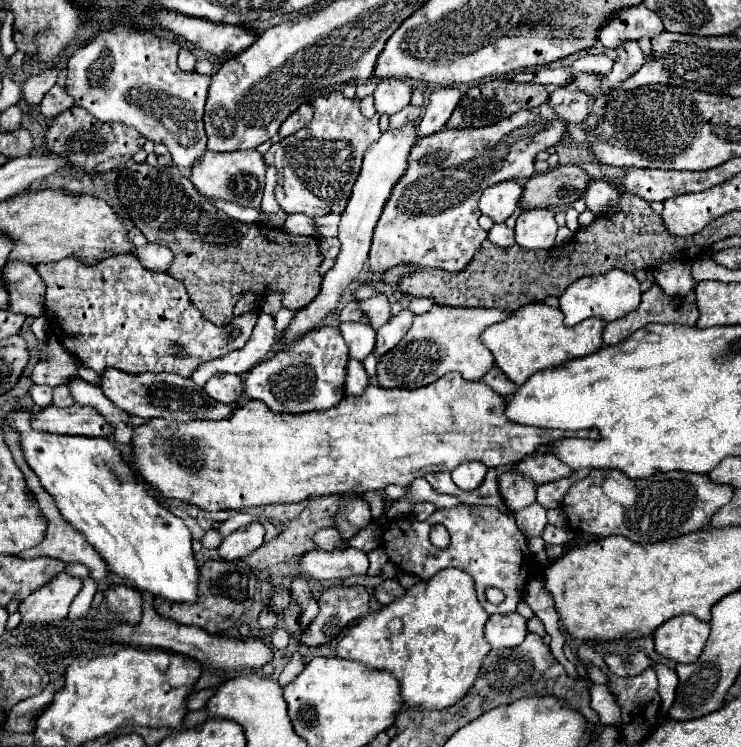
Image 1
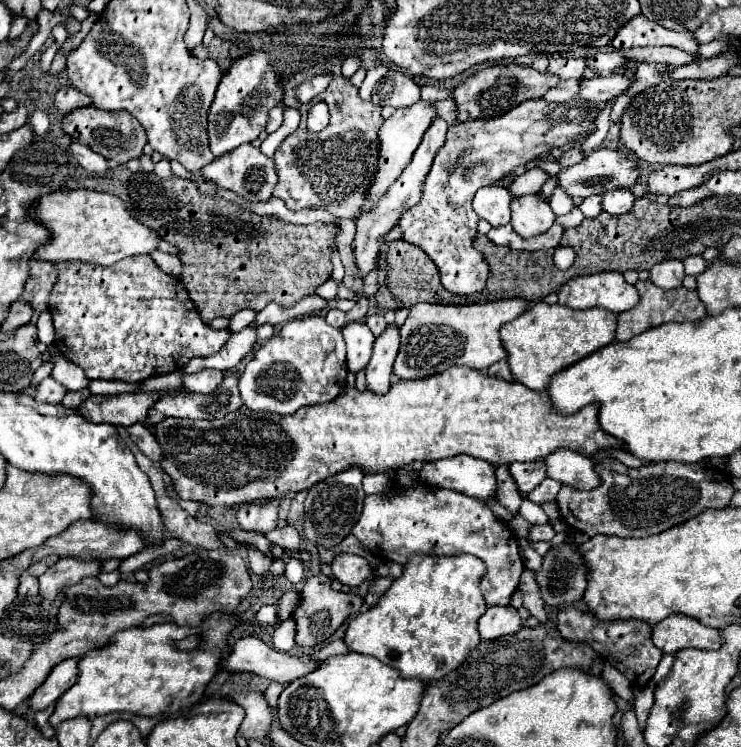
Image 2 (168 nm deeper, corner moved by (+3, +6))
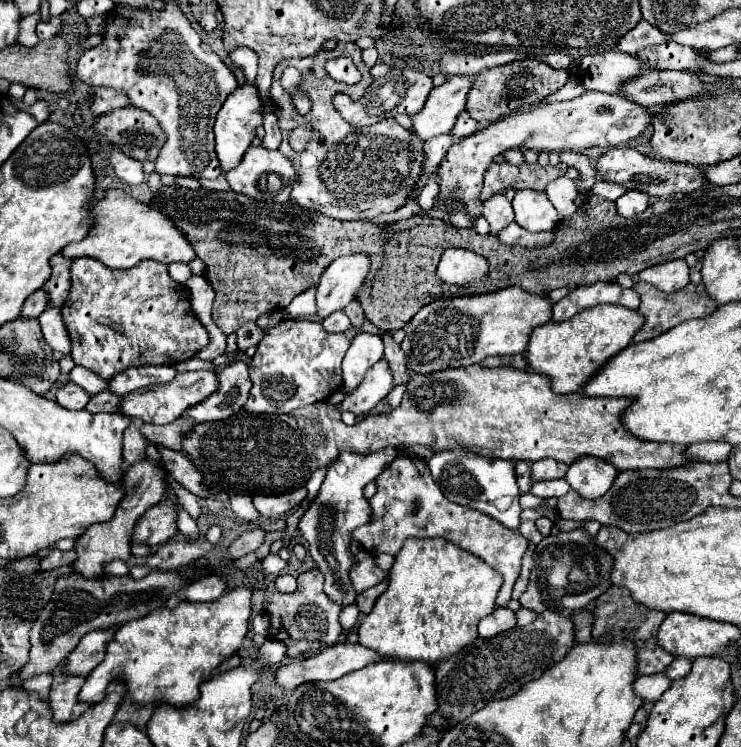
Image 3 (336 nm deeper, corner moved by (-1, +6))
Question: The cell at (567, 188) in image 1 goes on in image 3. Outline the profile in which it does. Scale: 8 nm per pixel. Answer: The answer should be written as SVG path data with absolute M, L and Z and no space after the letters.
M612 148L612 150L604 152L596 160L594 172L596 172L596 176L600 176L602 182L622 184L628 190L640 190L640 192L646 192L646 194L658 196L658 198L670 198L676 192L688 194L688 192L694 192L694 190L702 188L704 182L706 182L702 178L702 170L696 168L696 166L648 158L648 156L644 156L644 154L640 154L638 150L632 150L632 148Z

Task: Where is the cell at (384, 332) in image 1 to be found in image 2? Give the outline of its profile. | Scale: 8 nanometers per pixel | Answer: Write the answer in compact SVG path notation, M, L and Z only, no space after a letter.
M388 326L382 336L376 338L372 358L366 366L366 388L374 394L386 394L392 384L392 366L398 354L400 336L396 326Z

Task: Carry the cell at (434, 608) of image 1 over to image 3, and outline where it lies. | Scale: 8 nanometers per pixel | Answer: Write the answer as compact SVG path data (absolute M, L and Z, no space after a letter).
M410 538L410 542L406 542L402 548L404 550L398 552L392 570L388 572L390 582L386 592L376 600L372 612L358 628L358 642L376 650L382 658L396 658L406 662L422 660L428 666L434 666L436 662L458 654L458 650L466 648L478 638L480 618L488 616L496 608L494 600L502 586L502 576L474 554L464 552L462 548L442 538Z

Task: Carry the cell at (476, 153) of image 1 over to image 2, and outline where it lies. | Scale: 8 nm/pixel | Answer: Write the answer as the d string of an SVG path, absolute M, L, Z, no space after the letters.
M530 100L530 102L522 102L520 106L512 108L510 112L492 118L492 120L468 120L468 122L460 122L456 126L448 128L448 138L444 148L438 150L432 170L426 176L426 184L424 184L424 194L420 198L420 202L410 208L398 222L398 226L404 230L402 240L422 248L432 262L438 266L440 270L440 280L442 286L454 294L474 294L474 292L482 292L486 288L486 280L490 276L488 264L482 258L482 254L472 246L472 238L476 236L476 226L478 226L478 214L472 210L472 198L474 194L484 188L494 184L498 178L504 178L510 174L510 170L514 166L522 166L546 152L550 152L552 148L562 148L566 144L574 144L578 140L582 140L584 136L592 134L596 130L596 118L602 112L602 104L592 104L586 100L570 100L570 102L546 102L546 100Z

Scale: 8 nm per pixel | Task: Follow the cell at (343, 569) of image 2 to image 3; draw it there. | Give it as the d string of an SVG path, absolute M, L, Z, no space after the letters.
M360 550L354 556L354 566L350 568L350 580L356 592L364 592L372 586L376 586L378 582L382 582L386 578L386 574L376 566L374 556L366 550Z

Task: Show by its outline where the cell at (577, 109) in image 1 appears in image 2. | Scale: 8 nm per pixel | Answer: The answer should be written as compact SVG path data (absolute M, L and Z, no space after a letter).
M610 74L610 76L596 76L592 80L582 80L580 82L580 98L596 104L606 104L614 102L618 96L626 94L636 80L624 76L624 74Z

